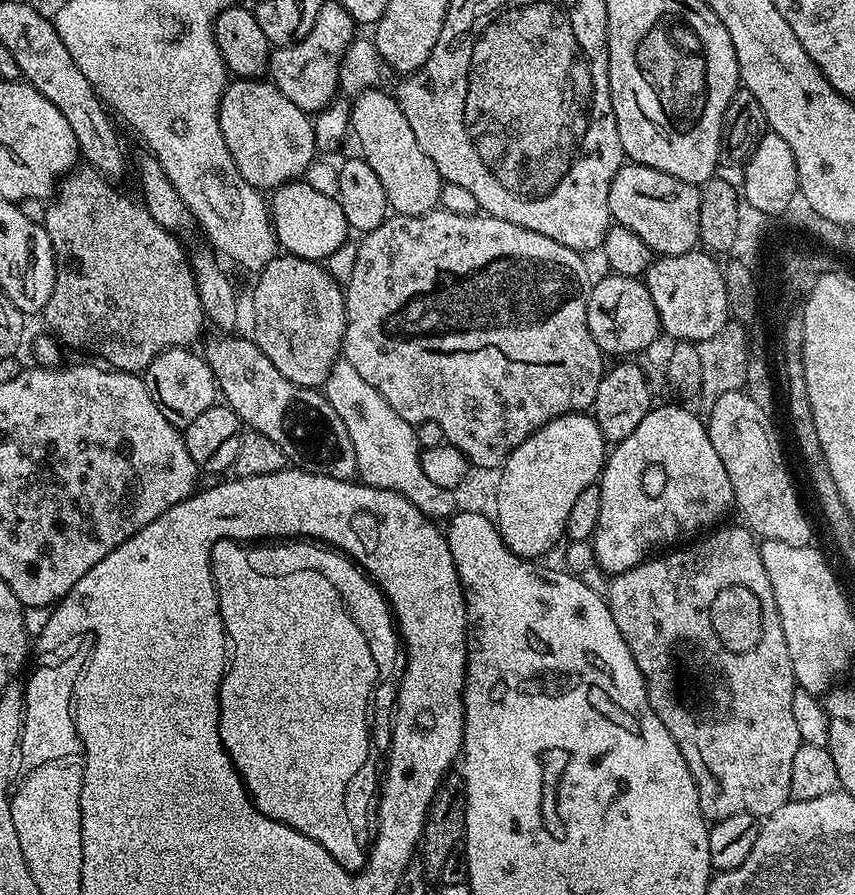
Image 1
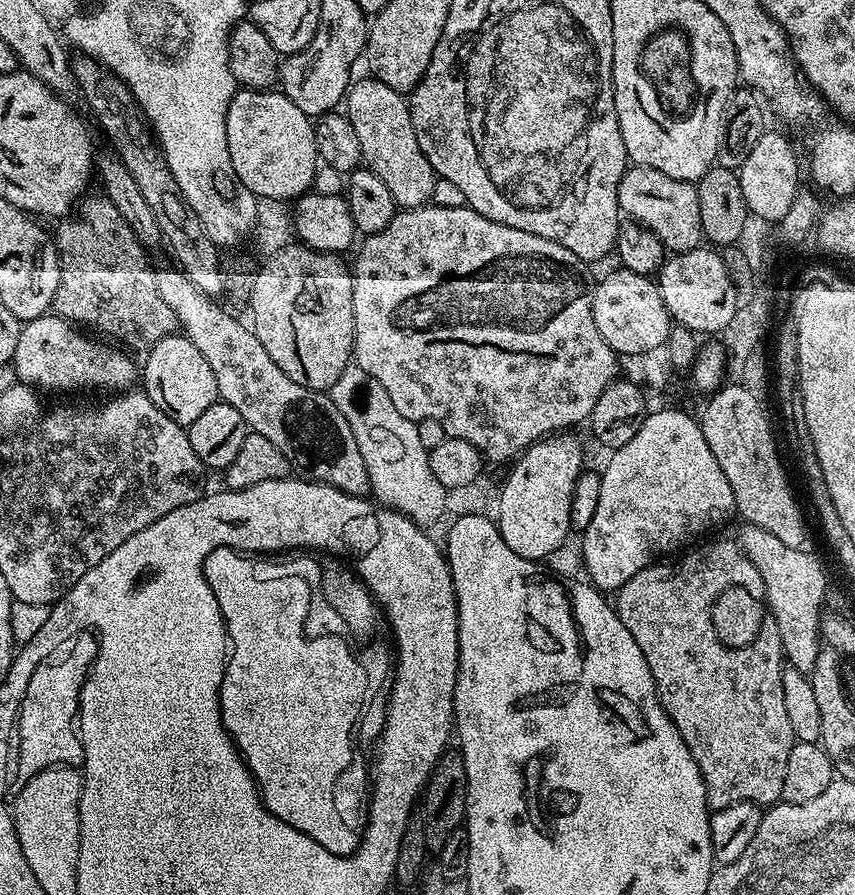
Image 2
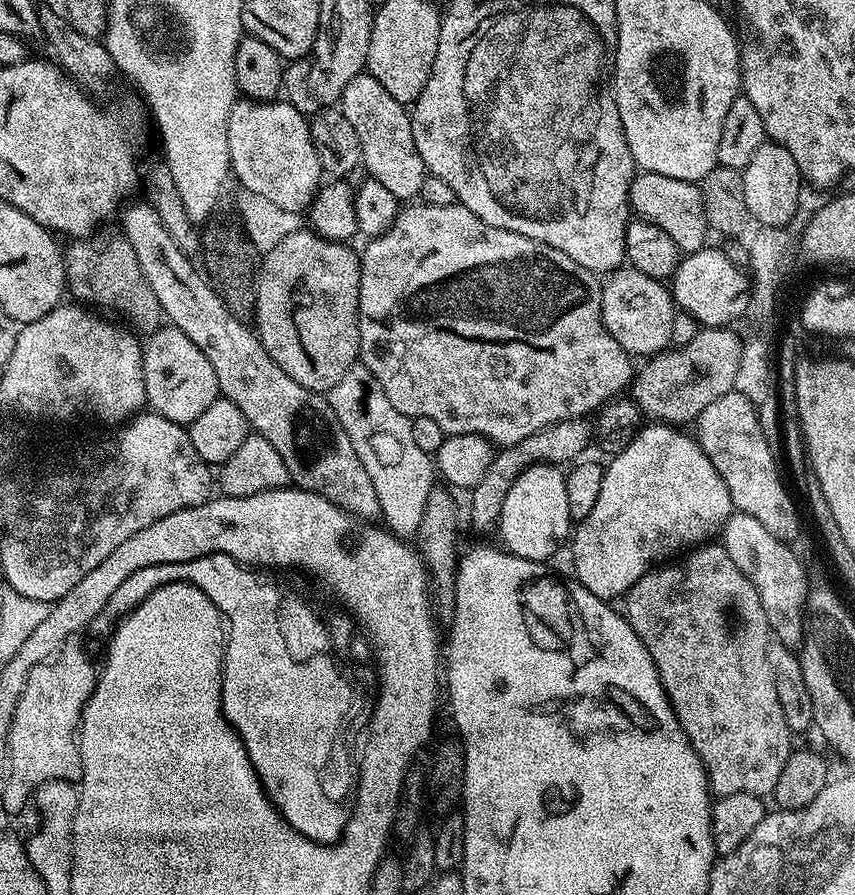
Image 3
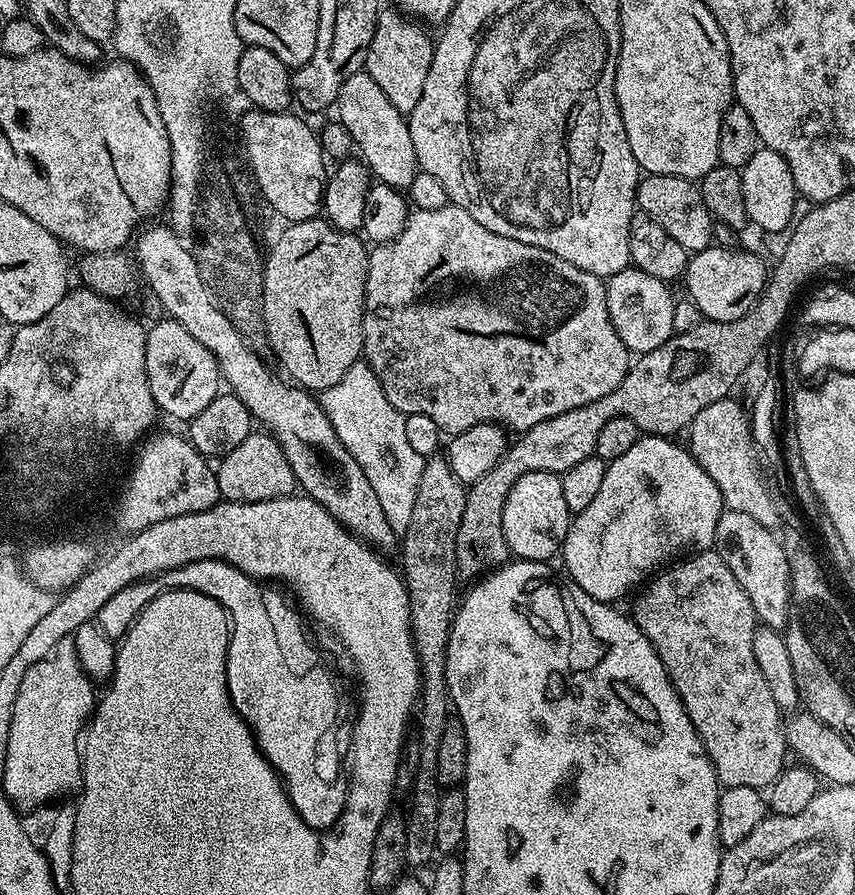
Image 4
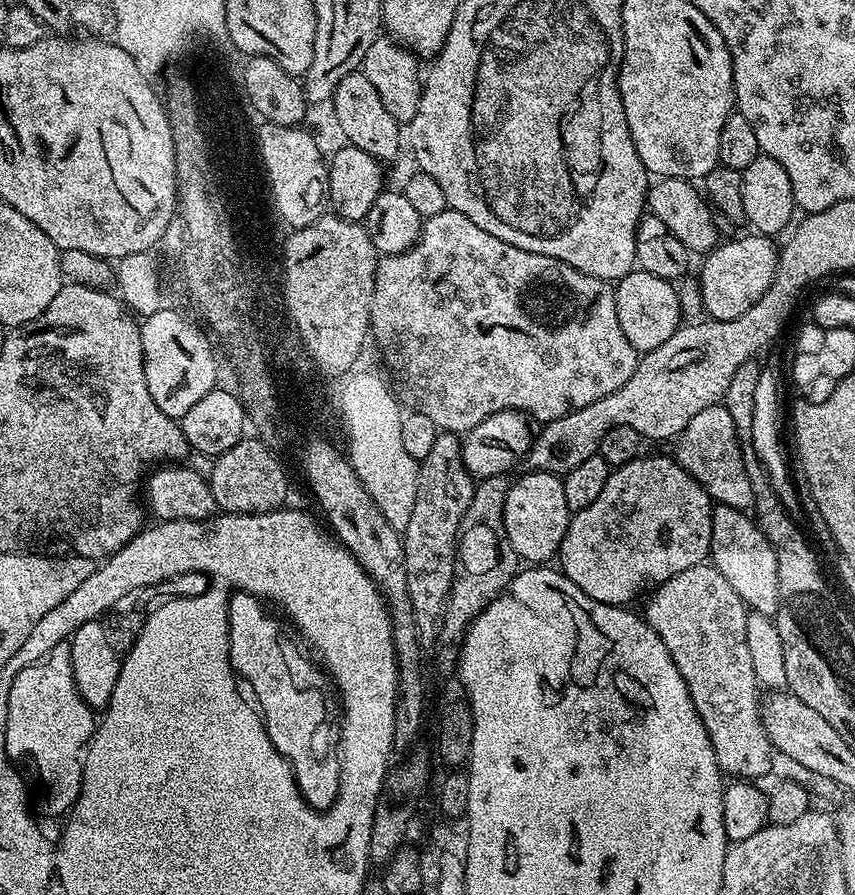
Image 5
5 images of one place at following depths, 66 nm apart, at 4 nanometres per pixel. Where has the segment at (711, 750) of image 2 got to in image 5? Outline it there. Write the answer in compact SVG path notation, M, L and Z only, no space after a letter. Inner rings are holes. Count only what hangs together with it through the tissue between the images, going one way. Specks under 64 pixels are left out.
M711 562L695 564L690 566L690 570L682 570L682 574L674 574L674 578L655 585L653 592L656 593L649 598L642 615L654 634L662 638L666 650L670 650L670 658L674 658L674 666L678 666L678 674L682 674L686 690L690 690L694 710L698 710L698 718L702 718L702 726L706 726L706 734L710 734L721 773L740 782L759 781L770 770L774 749L760 717L762 689L756 681L754 662L750 662L750 650L746 647L749 608L738 594L734 594L730 582L718 574Z

